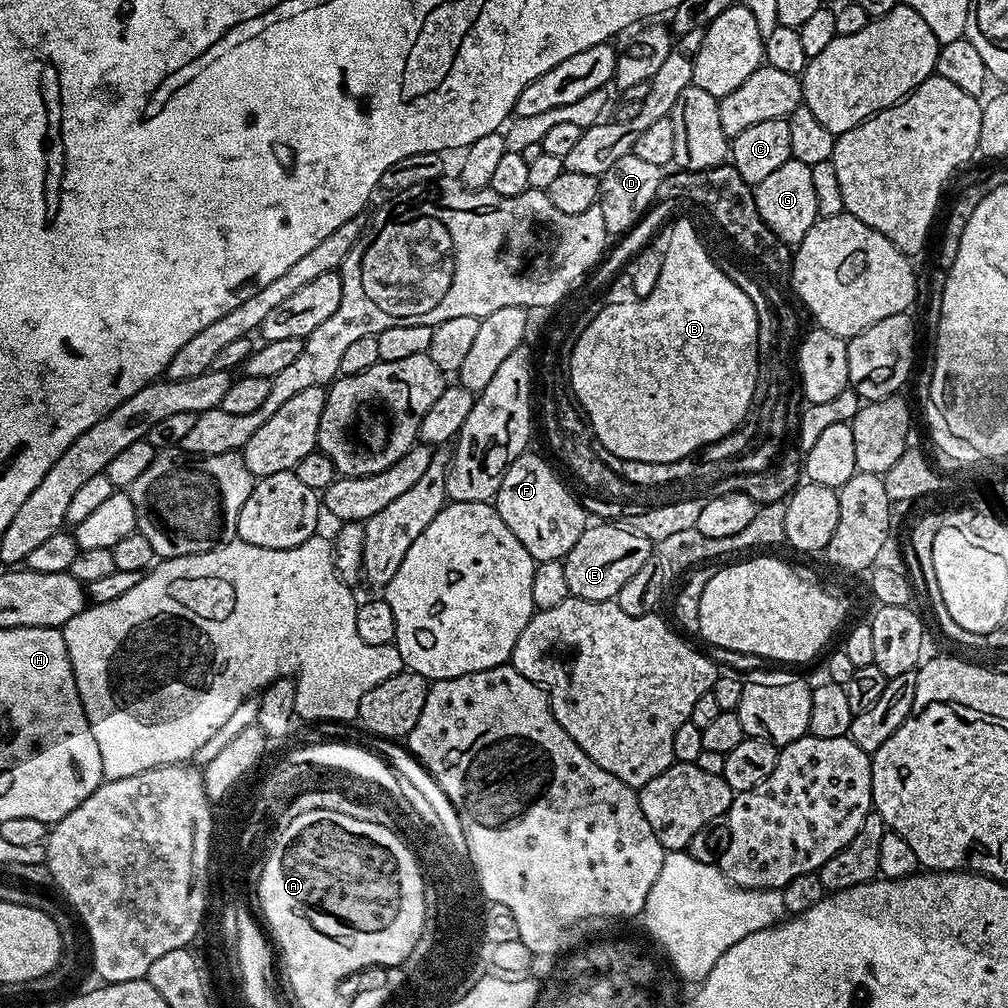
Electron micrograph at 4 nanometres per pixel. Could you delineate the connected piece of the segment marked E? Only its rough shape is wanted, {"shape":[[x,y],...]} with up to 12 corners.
{"shape":[[595,524],[564,555],[568,594],[615,600],[653,541]]}

